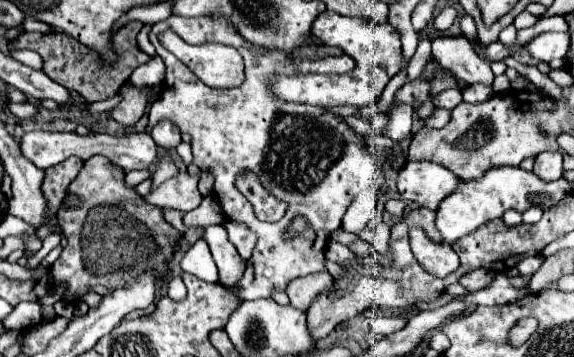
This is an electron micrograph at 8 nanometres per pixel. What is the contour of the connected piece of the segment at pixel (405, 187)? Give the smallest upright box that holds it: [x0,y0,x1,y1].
[396,162,460,210]

